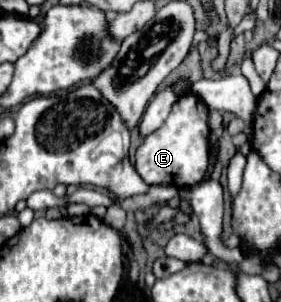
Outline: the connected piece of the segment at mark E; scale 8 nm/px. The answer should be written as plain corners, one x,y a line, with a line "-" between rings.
188,93
180,97
166,123
148,135
136,151
136,171
148,185
174,185
174,187
192,187
206,179
206,171
210,165
208,157
208,107
196,95

